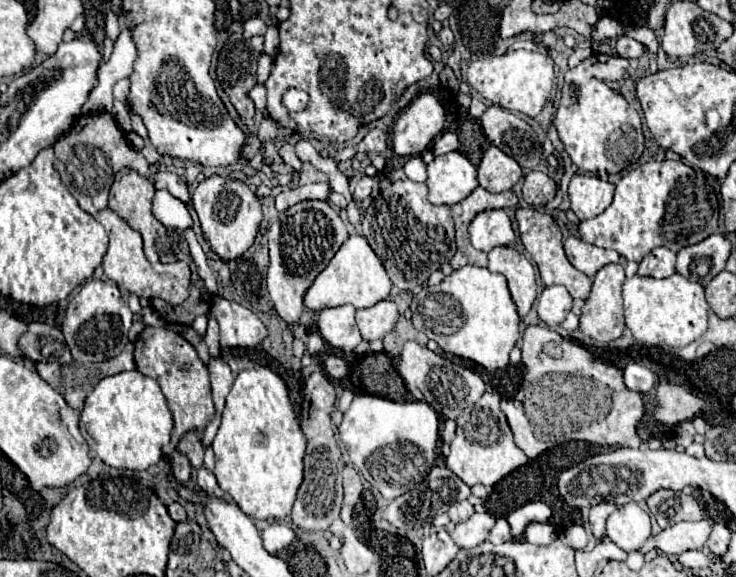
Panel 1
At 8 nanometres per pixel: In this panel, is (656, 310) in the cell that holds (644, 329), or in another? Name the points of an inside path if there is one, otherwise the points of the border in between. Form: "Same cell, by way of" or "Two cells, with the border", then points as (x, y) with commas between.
Same cell, by way of (652, 320)

